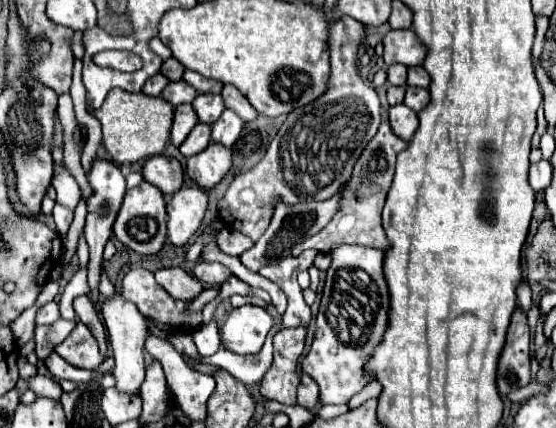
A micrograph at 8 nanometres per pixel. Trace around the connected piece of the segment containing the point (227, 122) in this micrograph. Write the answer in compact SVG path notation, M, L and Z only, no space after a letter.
M225 110L221 118L211 126L211 140L223 146L233 146L233 142L239 138L243 124L245 122L233 110Z

